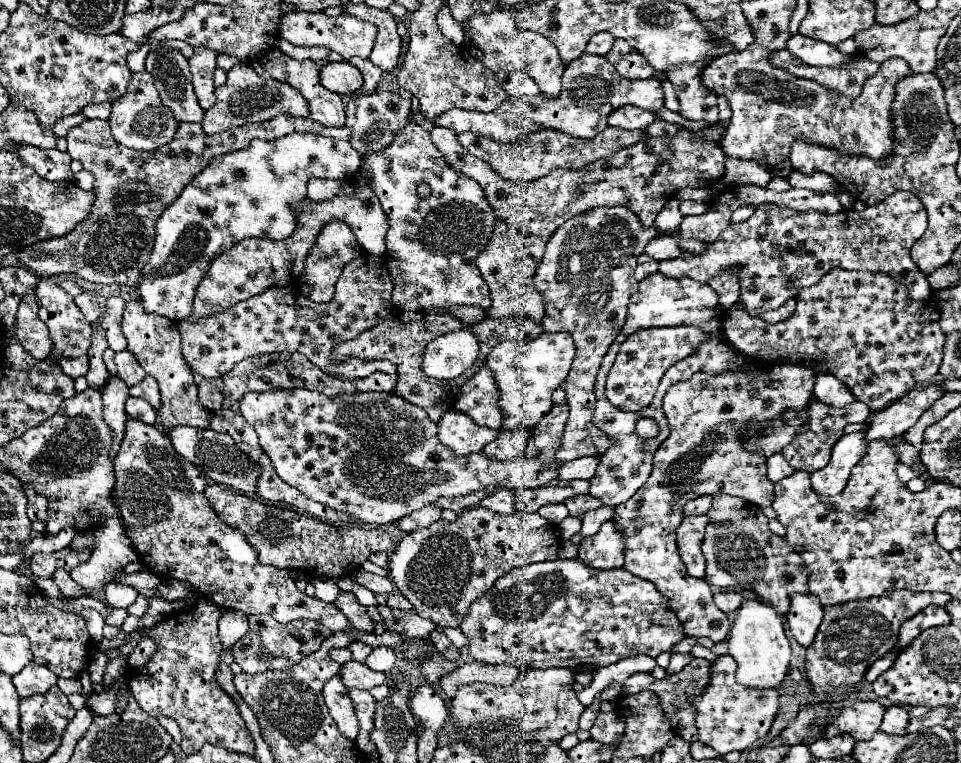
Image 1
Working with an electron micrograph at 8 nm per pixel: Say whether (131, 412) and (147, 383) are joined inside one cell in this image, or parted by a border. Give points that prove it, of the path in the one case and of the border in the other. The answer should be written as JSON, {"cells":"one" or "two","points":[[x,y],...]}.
{"cells":"two","points":[[129,396],[143,398],[144,400],[146,400],[146,402],[148,402],[150,406],[152,406],[152,408],[155,411],[158,412]]}

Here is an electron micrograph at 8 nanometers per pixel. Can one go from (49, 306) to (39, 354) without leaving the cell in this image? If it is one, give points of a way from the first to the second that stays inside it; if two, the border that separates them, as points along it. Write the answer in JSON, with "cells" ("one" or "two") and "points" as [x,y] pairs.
{"cells":"two","points":[[35,289],[36,302],[39,308],[38,316],[48,327],[50,340],[52,341],[52,349],[48,359]]}

